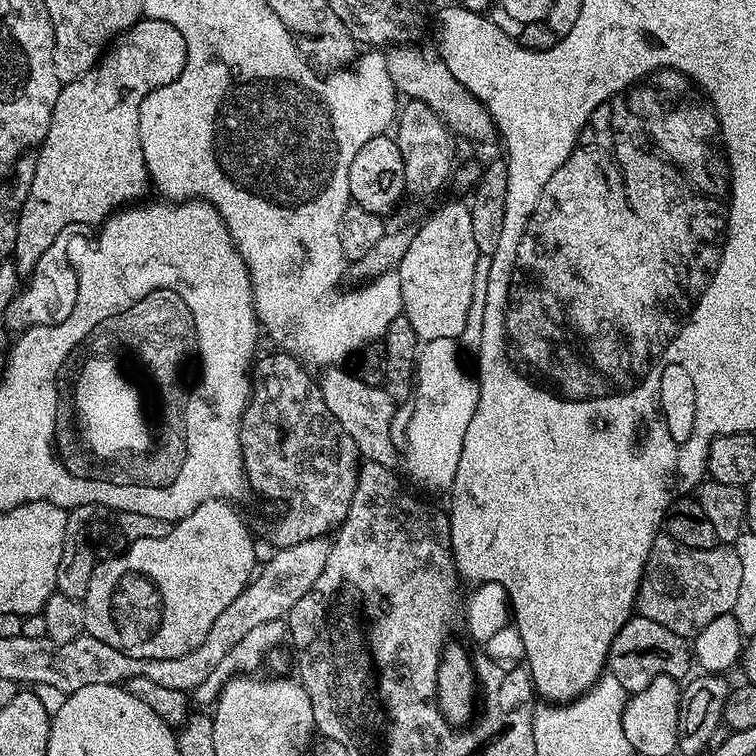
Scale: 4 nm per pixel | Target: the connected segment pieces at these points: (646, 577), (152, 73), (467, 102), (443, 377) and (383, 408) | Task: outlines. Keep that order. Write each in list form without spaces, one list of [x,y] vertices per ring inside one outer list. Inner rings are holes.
[[[661,534],[656,537],[646,558],[635,611],[650,618],[650,622],[658,622],[658,626],[666,626],[666,630],[674,630],[674,634],[695,638],[702,626],[714,622],[714,618],[731,613],[738,599],[741,581],[742,562],[738,562],[735,547],[694,550]]]
[[[141,18],[128,27],[125,32],[120,33],[115,43],[105,51],[103,57],[89,72],[82,74],[82,78],[78,78],[74,82],[70,82],[61,87],[60,93],[58,94],[58,102],[54,102],[54,114],[50,118],[50,130],[46,134],[44,141],[38,145],[34,182],[30,182],[30,194],[26,194],[26,202],[18,218],[18,234],[16,235],[16,250],[14,253],[14,263],[17,272],[21,274],[31,273],[33,264],[41,263],[45,259],[43,256],[46,254],[49,255],[52,252],[54,242],[64,228],[77,226],[76,224],[93,224],[93,226],[99,226],[113,212],[119,212],[121,208],[145,199],[145,197],[143,198],[144,191],[150,188],[150,181],[148,179],[146,158],[142,154],[142,138],[138,134],[140,107],[142,106],[144,97],[149,96],[158,86],[166,86],[170,82],[174,82],[174,78],[178,78],[178,74],[182,74],[185,66],[186,42],[182,38],[182,34],[178,34],[178,30],[174,30],[174,26],[170,26],[170,22]]]
[[[392,46],[387,49],[386,55],[390,78],[397,93],[404,95],[405,92],[408,100],[426,102],[426,106],[433,108],[453,133],[461,137],[464,135],[468,140],[488,140],[497,135],[496,123],[492,121],[480,99],[470,94],[470,90],[466,90],[466,86],[462,86],[462,82],[458,82],[458,78],[454,78],[454,74],[450,74],[450,70],[446,70],[442,62],[431,64],[416,46]]]
[[[457,339],[425,341],[416,359],[412,414],[402,452],[402,464],[412,481],[426,492],[447,493],[457,473],[466,429],[477,410],[480,393],[477,379],[464,372],[458,362]]]
[[[329,366],[318,376],[322,398],[330,414],[334,414],[342,430],[346,430],[350,438],[354,438],[354,446],[360,451],[364,460],[395,465],[395,460],[396,463],[398,460],[398,450],[390,442],[390,422],[394,418],[397,401],[392,400],[390,394],[384,392],[383,387],[366,386],[366,382],[362,382],[359,375],[352,373],[351,376],[350,373],[343,372],[344,370],[340,366]]]

